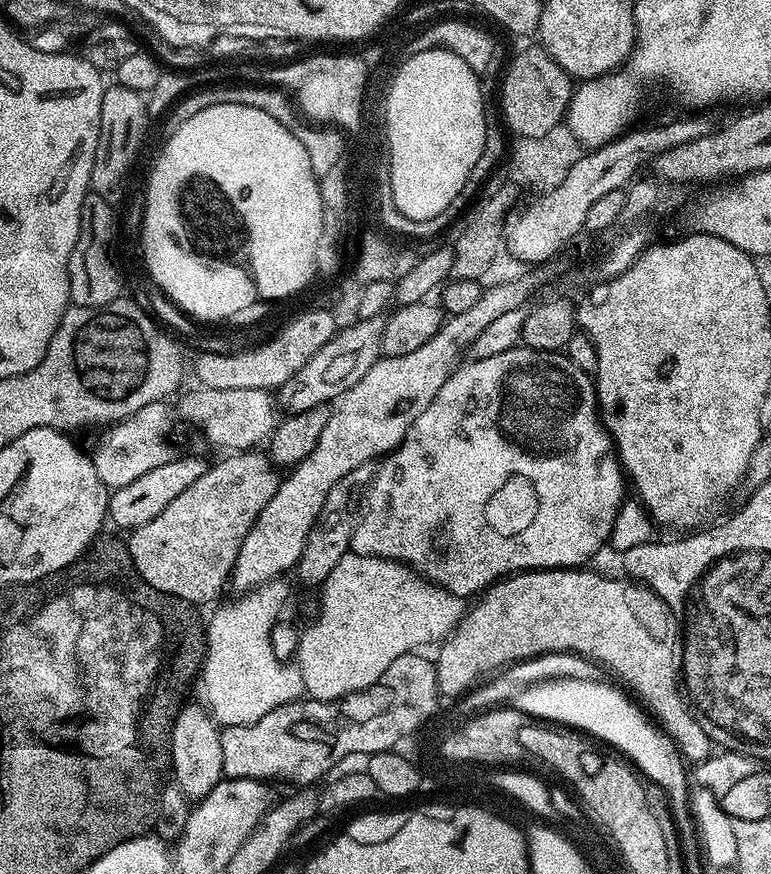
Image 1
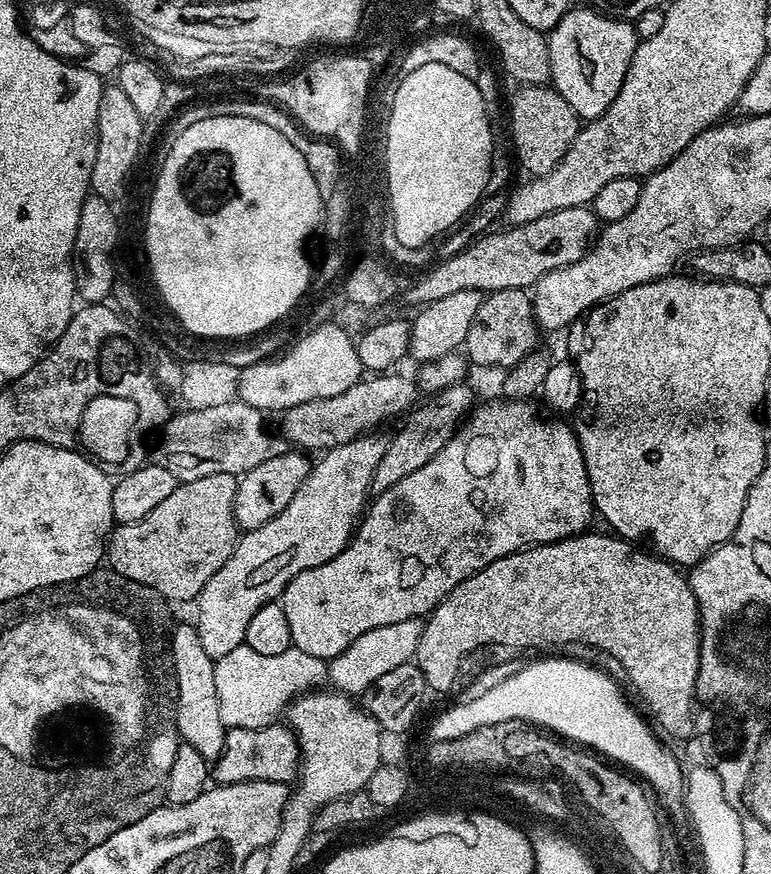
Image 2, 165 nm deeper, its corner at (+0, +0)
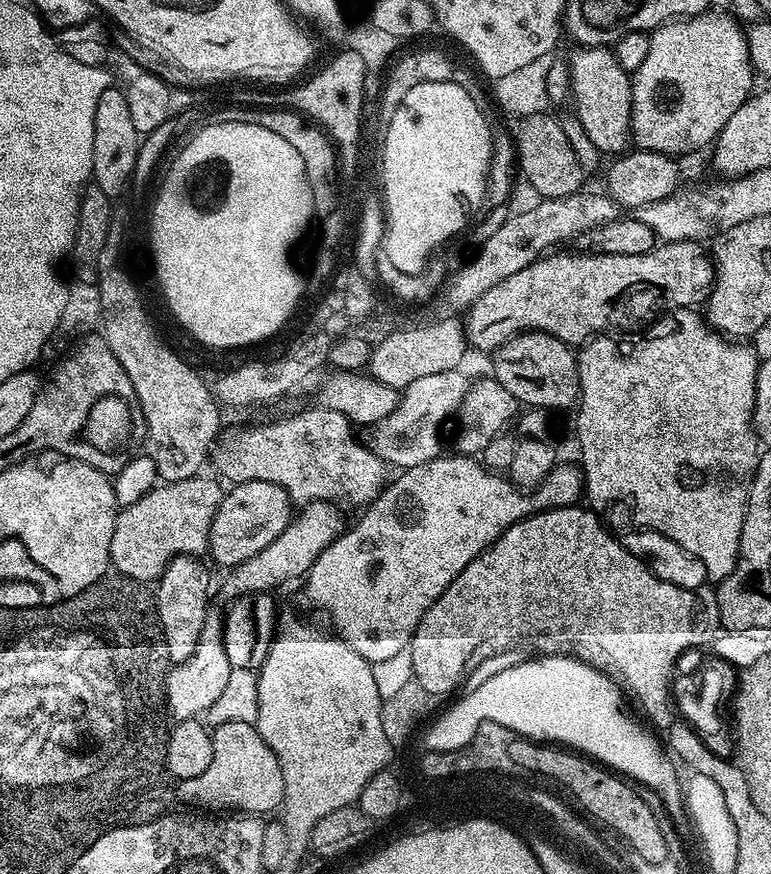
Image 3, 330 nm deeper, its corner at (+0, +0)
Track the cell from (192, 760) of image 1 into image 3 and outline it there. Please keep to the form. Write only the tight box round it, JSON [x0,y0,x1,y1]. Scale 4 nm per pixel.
[155,556,212,662]

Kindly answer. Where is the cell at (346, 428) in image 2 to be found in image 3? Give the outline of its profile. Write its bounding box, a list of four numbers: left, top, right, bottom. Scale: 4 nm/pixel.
[367,370,470,470]

